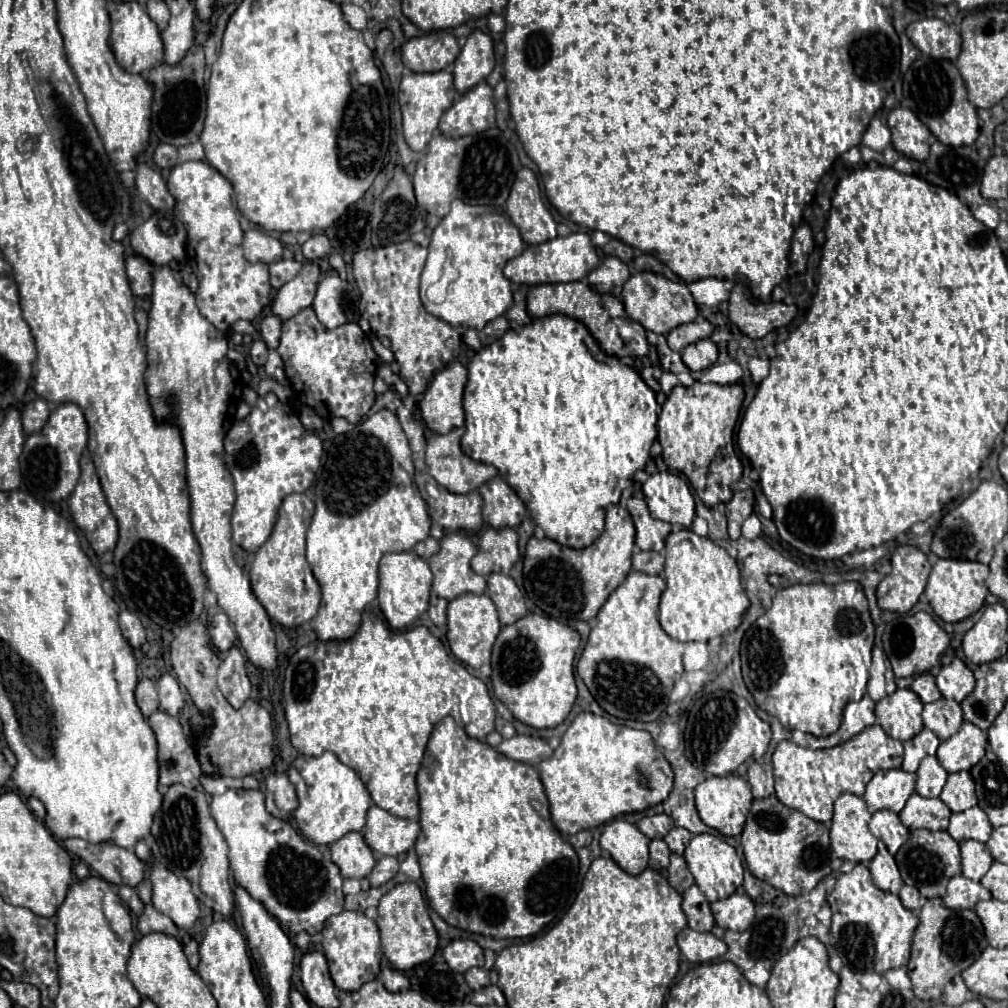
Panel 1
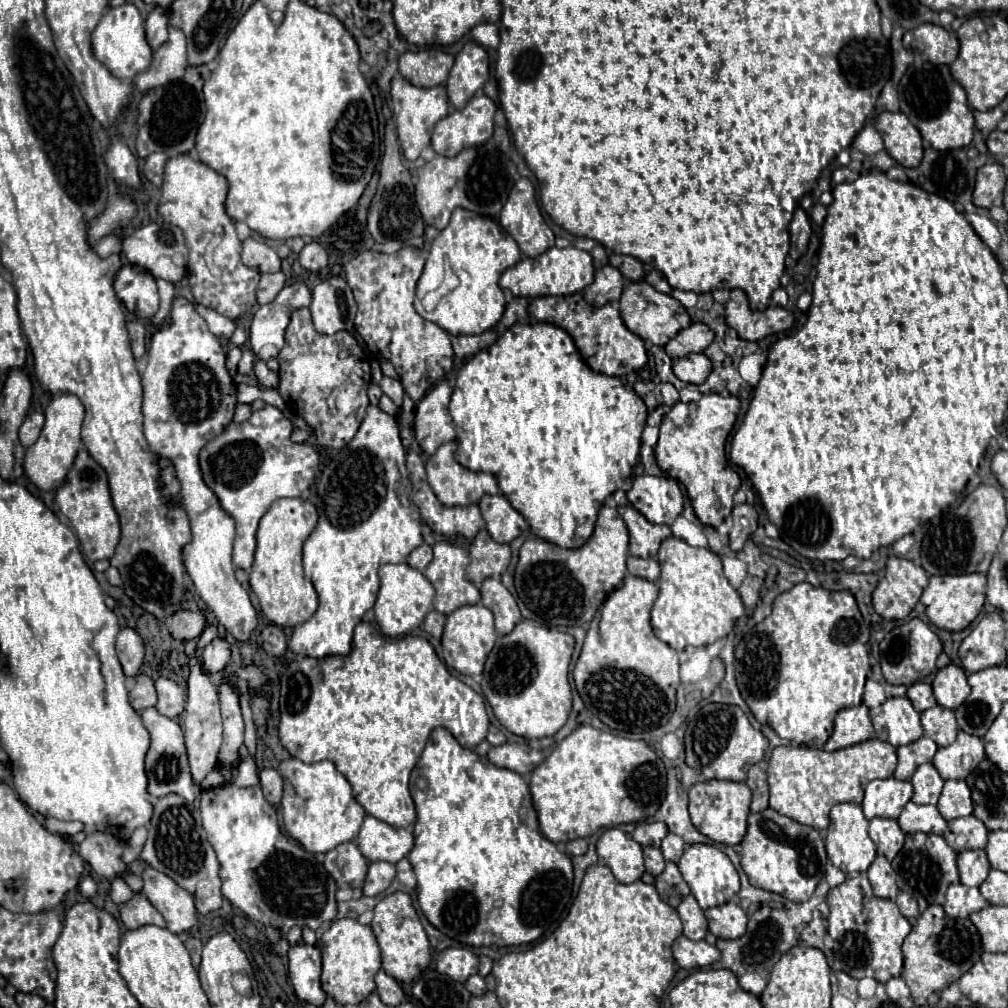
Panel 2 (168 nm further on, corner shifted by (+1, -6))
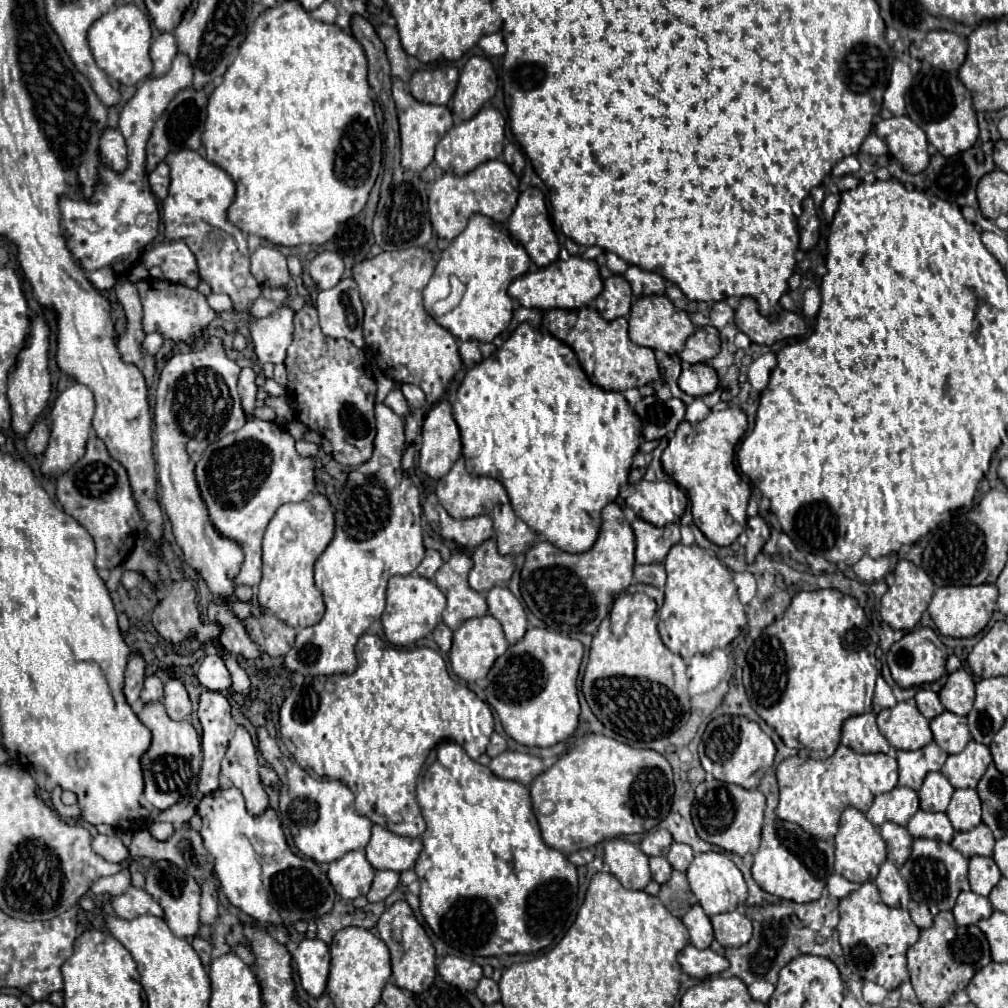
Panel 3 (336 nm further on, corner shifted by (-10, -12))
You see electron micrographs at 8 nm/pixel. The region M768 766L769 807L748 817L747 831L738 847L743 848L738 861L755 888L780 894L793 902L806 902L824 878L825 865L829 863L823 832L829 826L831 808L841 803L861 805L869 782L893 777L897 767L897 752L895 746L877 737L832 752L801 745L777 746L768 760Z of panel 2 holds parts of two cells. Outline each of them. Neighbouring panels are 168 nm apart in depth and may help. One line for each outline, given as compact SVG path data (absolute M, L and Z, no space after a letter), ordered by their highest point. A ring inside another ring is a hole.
M877 737L832 752L801 745L777 746L768 766L769 807L798 824L825 832L833 806L841 803L861 805L869 782L893 777L897 752L895 746Z
M768 807L761 812L752 813L748 817L747 831L738 847L741 850L741 858L738 861L742 866L743 872L747 874L747 878L752 886L780 894L787 900L793 902L806 902L811 898L817 884L824 878L825 865L829 863L826 854L823 832L811 826L798 824L796 820L792 820L788 816L782 816L780 812L776 812L773 808Z

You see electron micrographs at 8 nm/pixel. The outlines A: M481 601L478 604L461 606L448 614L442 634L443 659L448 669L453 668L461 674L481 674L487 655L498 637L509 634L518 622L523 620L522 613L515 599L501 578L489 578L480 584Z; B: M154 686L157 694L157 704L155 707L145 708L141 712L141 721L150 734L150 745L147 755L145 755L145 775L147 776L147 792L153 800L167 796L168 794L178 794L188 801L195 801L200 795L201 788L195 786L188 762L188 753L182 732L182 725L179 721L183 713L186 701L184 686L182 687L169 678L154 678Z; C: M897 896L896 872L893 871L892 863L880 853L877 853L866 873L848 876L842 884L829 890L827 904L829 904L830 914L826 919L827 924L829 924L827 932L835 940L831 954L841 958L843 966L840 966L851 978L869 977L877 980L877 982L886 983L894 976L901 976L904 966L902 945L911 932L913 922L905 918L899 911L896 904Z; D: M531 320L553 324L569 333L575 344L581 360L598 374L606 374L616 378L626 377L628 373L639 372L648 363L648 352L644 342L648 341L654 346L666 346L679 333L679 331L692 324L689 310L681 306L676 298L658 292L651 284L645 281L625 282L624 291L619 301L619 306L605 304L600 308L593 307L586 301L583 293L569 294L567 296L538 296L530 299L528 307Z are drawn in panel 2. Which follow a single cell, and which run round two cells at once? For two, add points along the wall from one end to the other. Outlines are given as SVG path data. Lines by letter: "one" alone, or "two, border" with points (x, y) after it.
A: two, border (479, 603), (482, 603), (492, 614), (494, 630), (498, 636)
B: two, border (154, 708), (162, 715), (178, 720)
C: two, border (866, 873), (871, 890), (875, 895), (895, 901)
D: two, border (618, 306), (617, 309), (624, 324), (644, 341)

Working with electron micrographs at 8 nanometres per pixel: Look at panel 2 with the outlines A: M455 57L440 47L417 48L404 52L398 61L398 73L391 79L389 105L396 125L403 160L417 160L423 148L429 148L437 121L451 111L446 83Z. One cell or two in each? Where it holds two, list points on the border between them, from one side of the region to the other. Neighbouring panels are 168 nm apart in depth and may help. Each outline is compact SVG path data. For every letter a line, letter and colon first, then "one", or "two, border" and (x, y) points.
A: two, border (398, 73), (410, 83), (419, 87), (444, 86)

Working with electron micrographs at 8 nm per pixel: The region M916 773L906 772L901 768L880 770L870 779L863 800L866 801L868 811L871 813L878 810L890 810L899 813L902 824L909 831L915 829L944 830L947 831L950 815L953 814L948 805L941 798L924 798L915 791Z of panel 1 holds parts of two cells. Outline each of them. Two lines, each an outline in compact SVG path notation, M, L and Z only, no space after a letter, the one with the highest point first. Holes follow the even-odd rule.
M901 768L880 770L868 782L863 800L871 813L878 810L899 813L914 793L915 786L916 773L906 772Z
M914 791L899 812L899 818L909 831L915 829L947 831L951 814L953 812L941 798L924 798Z

